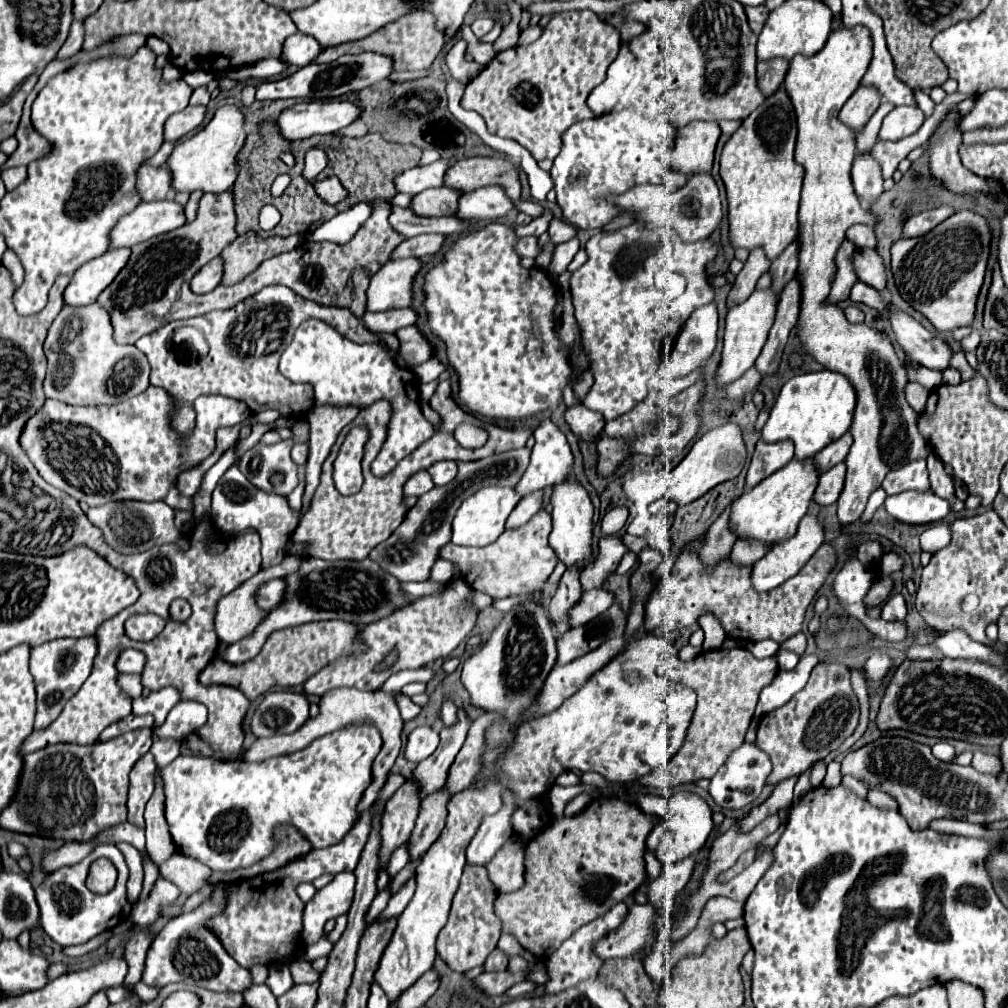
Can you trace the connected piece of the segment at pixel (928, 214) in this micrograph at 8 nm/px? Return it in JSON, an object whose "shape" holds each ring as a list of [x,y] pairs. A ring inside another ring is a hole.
{"shape":[[[940,206],[940,208],[924,210],[924,212],[910,216],[902,228],[902,238],[916,238],[916,236],[930,232],[934,226],[944,222],[952,212],[954,212],[952,206]]]}

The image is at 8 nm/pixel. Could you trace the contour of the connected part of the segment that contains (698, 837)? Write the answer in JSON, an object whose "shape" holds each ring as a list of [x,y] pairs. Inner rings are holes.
{"shape":[[[678,790],[668,796],[668,810],[664,824],[666,824],[666,836],[660,840],[660,850],[656,852],[660,862],[678,862],[690,854],[700,852],[700,848],[706,844],[706,838],[714,828],[710,806],[698,794],[684,790]]]}

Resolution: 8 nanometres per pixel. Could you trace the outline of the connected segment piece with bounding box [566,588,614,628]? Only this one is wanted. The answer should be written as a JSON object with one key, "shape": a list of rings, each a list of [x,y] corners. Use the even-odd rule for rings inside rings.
{"shape":[[[604,588],[600,590],[590,590],[590,592],[584,592],[580,596],[580,600],[568,610],[568,616],[566,616],[566,622],[570,628],[576,628],[576,626],[584,626],[586,622],[594,620],[596,616],[600,616],[604,610],[608,610],[614,602],[614,596],[610,592],[606,592]]]}

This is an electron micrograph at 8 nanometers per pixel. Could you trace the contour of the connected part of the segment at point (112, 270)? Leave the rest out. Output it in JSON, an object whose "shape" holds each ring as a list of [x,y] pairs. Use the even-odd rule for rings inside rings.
{"shape":[[[116,248],[80,266],[64,290],[64,304],[76,308],[76,306],[88,306],[96,302],[98,294],[124,268],[124,264],[128,262],[128,256],[130,256],[130,250]]]}

